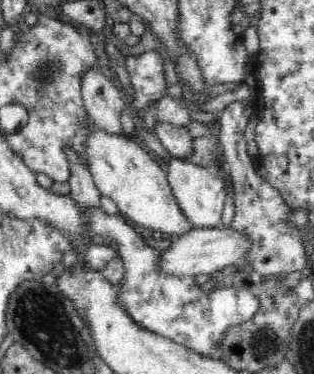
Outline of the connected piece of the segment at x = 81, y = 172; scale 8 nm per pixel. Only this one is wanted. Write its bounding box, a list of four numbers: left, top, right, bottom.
[67,146,102,211]

